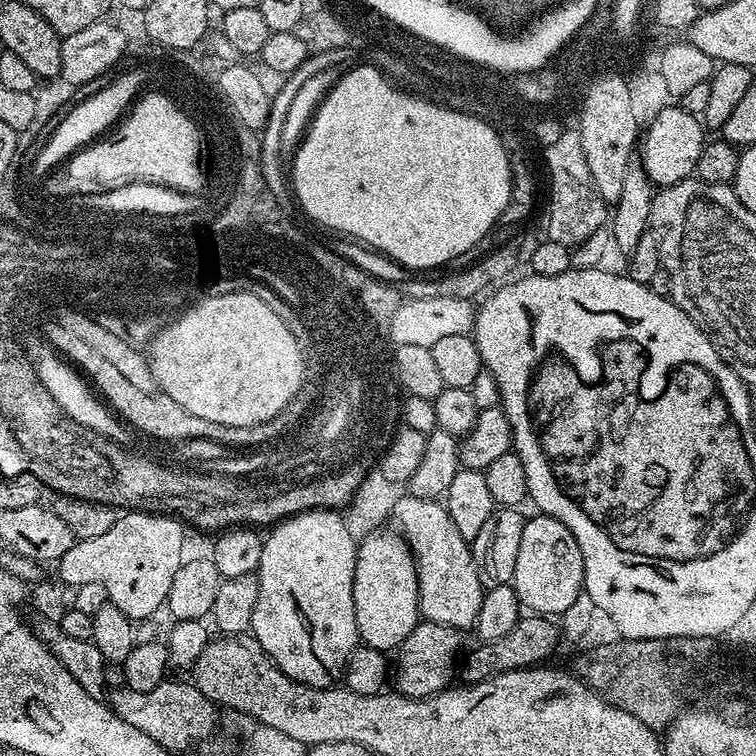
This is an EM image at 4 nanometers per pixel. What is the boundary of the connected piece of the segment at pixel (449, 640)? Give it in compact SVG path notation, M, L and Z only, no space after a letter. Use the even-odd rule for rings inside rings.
M425 620L417 623L396 649L398 656L396 660L394 658L394 680L396 676L397 691L408 697L428 697L449 687L458 670L460 636L461 633L448 624Z

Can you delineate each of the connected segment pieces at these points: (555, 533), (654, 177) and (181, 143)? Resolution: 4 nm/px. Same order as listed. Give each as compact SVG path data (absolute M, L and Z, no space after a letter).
M536 514L533 520L532 517L525 519L511 585L525 609L548 618L559 617L580 599L584 586L582 550L578 550L574 534L560 520L543 514Z
M669 106L651 117L646 125L648 129L645 132L643 129L638 156L653 185L667 186L689 179L695 173L696 163L706 143L706 128L697 113L687 112L682 106Z
M156 92L150 93L149 96L141 95L131 105L130 113L111 129L110 134L81 148L67 161L63 170L55 173L50 181L51 187L53 189L56 187L64 198L71 198L92 195L96 188L118 188L124 186L126 182L141 180L171 188L175 192L191 194L196 184L202 183L200 172L196 172L196 132L192 132L192 124L184 120L185 109L171 95L162 95L164 96L159 96Z

